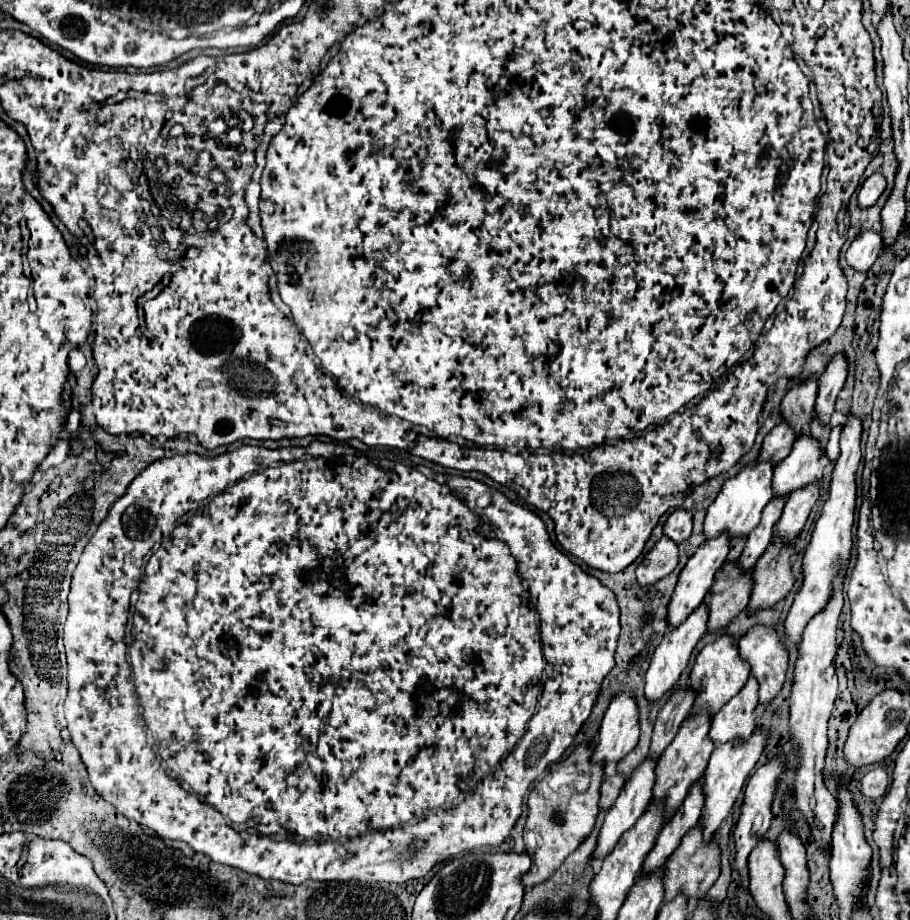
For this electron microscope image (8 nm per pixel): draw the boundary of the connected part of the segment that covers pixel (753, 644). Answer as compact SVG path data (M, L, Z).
M752 626L738 642L740 656L750 662L750 674L756 676L760 682L760 704L772 702L774 696L780 692L786 670L788 670L788 650L772 626Z

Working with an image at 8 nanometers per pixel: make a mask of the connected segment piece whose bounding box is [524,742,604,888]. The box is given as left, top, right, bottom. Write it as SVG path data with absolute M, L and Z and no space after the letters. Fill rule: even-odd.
M580 744L574 752L574 762L582 774L590 776L590 784L584 790L578 790L576 784L564 784L560 790L552 790L548 786L548 778L542 778L528 796L528 818L526 830L536 832L536 850L532 854L532 868L524 876L524 886L532 888L552 876L552 872L562 864L562 860L578 848L578 844L592 832L596 816L598 816L598 800L600 800L600 784L604 778L604 770L600 764L592 762L592 746Z

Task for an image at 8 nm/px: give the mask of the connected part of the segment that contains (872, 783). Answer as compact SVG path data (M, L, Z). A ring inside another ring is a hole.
M876 768L876 770L870 770L864 778L862 778L862 786L860 786L860 792L868 798L880 798L886 794L886 788L888 788L888 776L886 776L886 770L884 768Z

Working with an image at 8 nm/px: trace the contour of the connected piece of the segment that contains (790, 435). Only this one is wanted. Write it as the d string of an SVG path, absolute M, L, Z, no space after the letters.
M784 420L778 422L764 438L760 460L768 460L772 464L778 464L780 460L784 460L790 454L794 440L796 440L794 428Z

